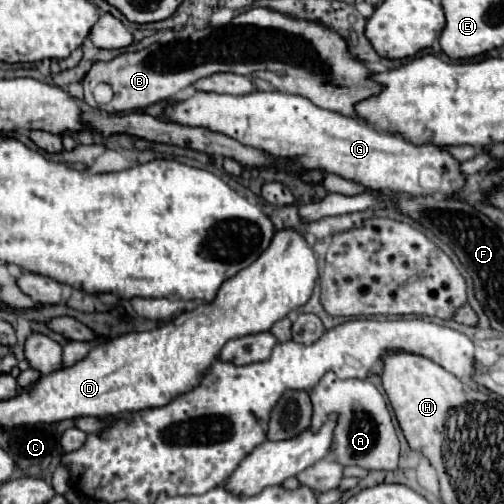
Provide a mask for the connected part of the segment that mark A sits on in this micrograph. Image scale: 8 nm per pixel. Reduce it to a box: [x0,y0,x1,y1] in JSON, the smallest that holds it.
[311,372,399,470]

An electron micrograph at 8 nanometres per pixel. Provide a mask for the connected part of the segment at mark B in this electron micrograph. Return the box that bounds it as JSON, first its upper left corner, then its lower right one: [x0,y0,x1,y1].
[81,8,383,122]

